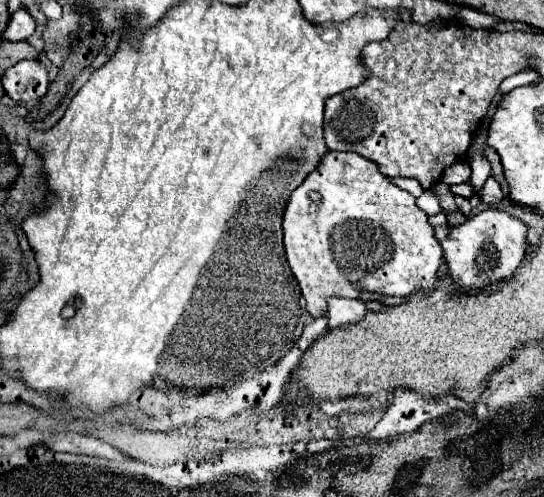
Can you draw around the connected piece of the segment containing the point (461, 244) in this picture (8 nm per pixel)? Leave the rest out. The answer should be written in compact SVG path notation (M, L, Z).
M482 210L468 218L464 224L448 228L448 238L440 240L444 262L448 266L448 276L456 284L458 292L484 290L496 282L510 280L526 256L526 236L528 226L502 210Z

